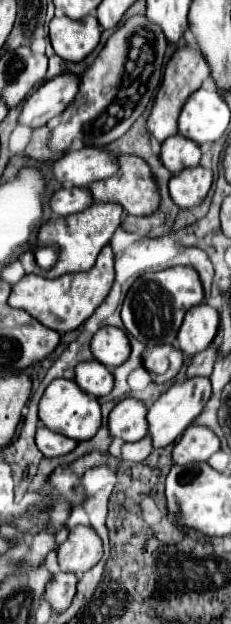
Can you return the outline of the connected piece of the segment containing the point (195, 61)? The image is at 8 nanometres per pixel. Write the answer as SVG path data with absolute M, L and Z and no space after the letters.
M180 47L176 49L176 53L172 55L172 59L168 61L166 65L166 71L164 71L164 77L162 77L162 85L156 93L156 99L154 99L154 107L150 111L150 117L146 121L146 129L150 133L150 137L158 139L160 143L172 135L178 133L178 115L180 115L180 109L182 105L186 103L186 99L198 91L202 87L202 83L210 77L210 67L206 63L206 59L202 57L202 53L196 49L196 47Z

